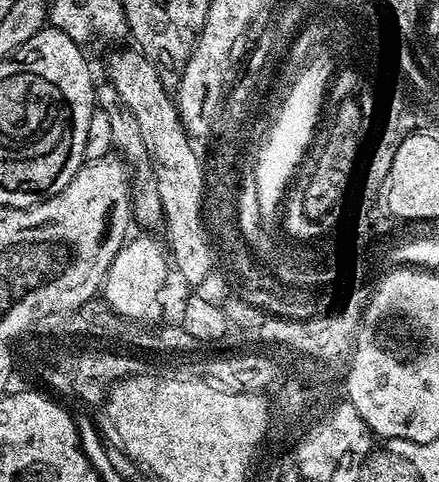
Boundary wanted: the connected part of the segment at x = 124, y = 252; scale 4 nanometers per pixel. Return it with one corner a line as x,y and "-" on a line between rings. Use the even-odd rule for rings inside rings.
144,234
148,236
140,236
129,239
121,248
120,253
114,258
114,262
108,267
108,275
104,277
102,285
102,299
117,312
118,315
125,318
129,322
135,320
154,320
160,319
160,291
164,288
164,279
168,276
168,268
170,272
170,260
166,255
166,248
163,243
160,244
152,237
152,234

